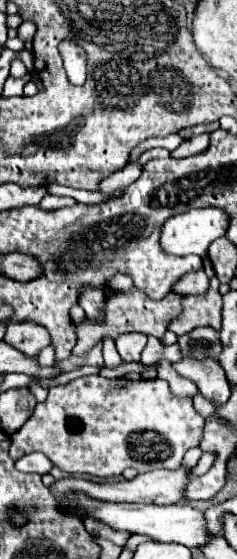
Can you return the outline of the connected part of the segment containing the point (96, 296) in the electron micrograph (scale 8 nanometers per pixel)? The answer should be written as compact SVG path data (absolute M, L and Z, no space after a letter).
M88 288L80 294L80 306L86 312L88 320L104 320L104 304L106 304L106 296L104 296L104 288Z

